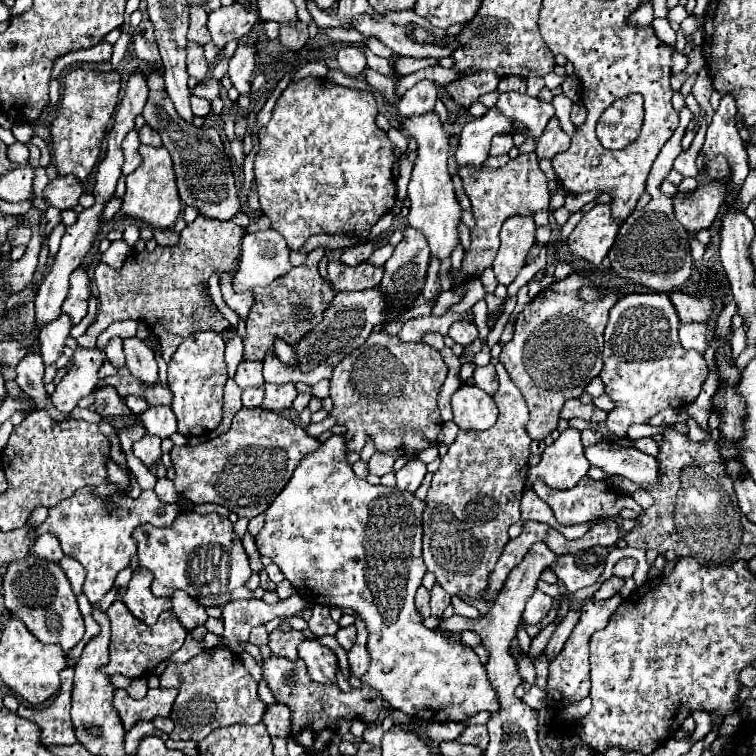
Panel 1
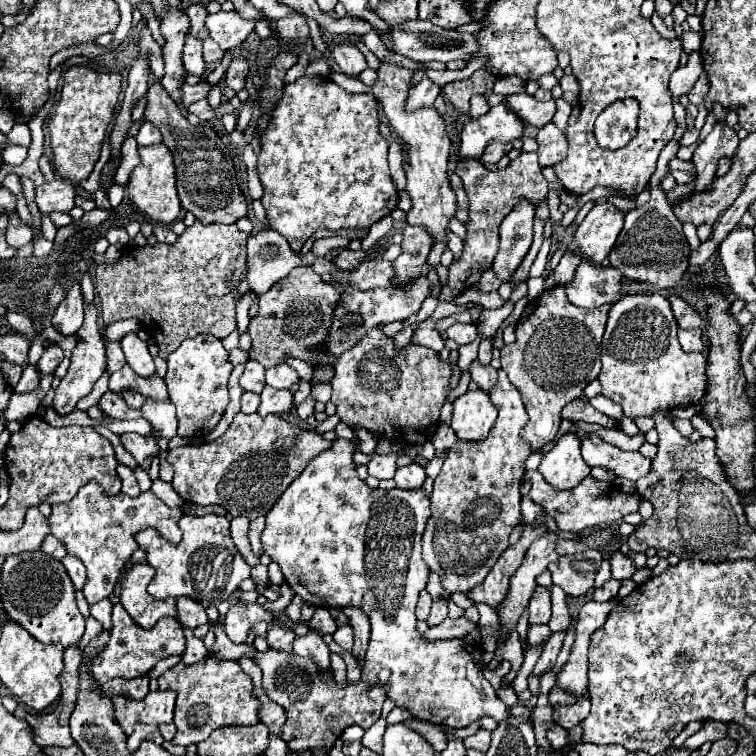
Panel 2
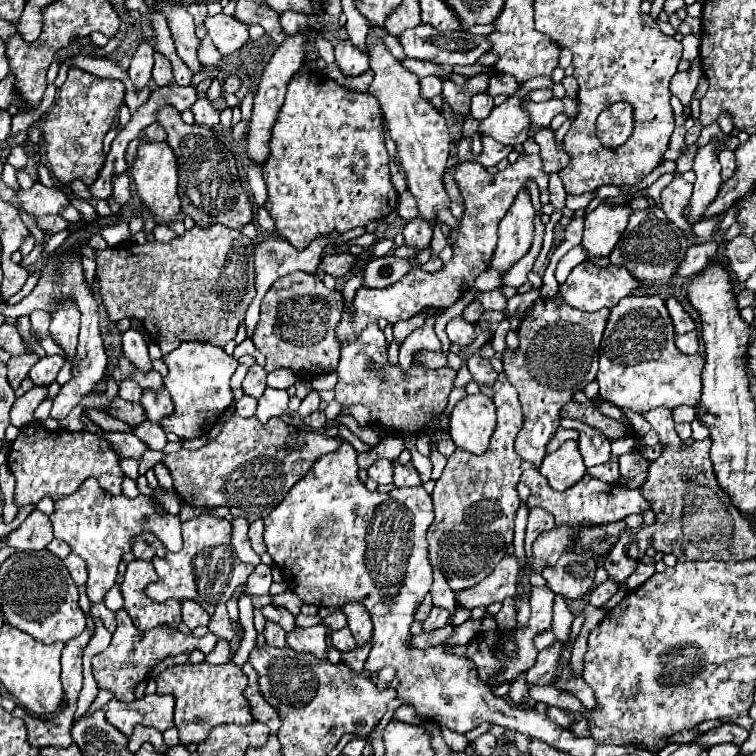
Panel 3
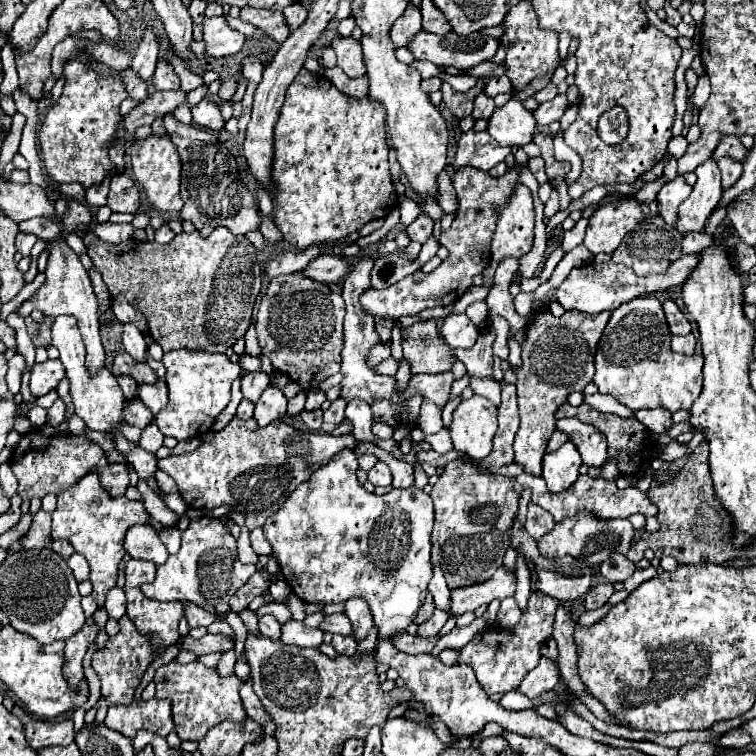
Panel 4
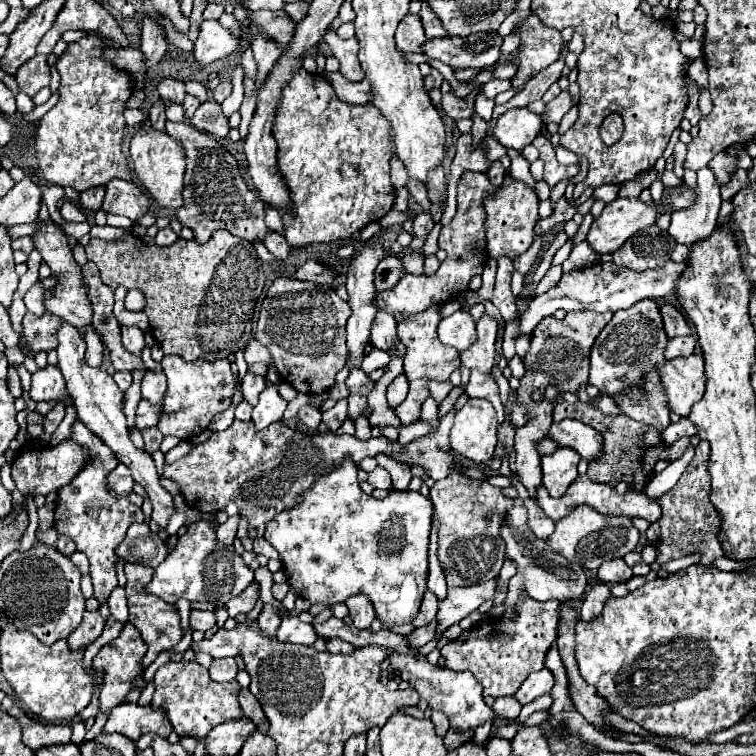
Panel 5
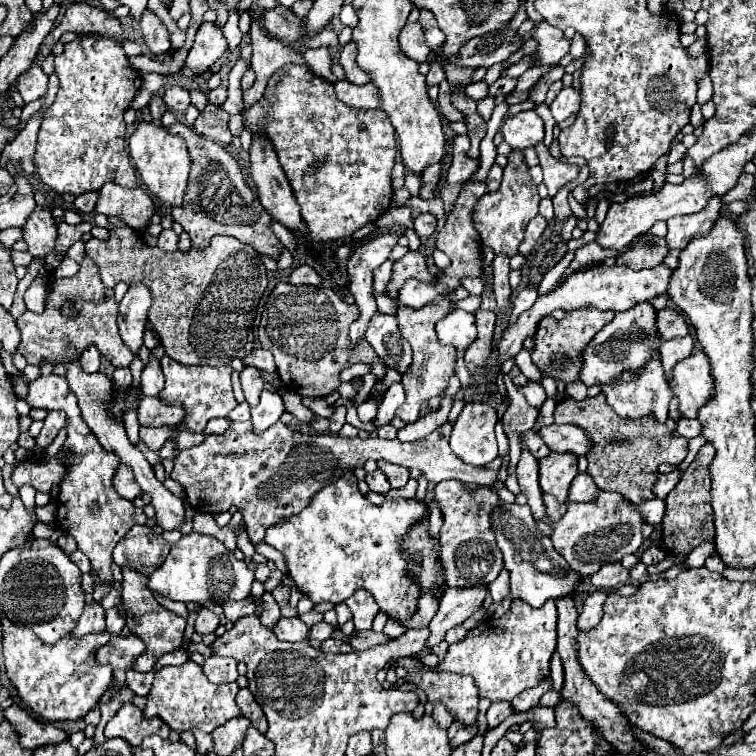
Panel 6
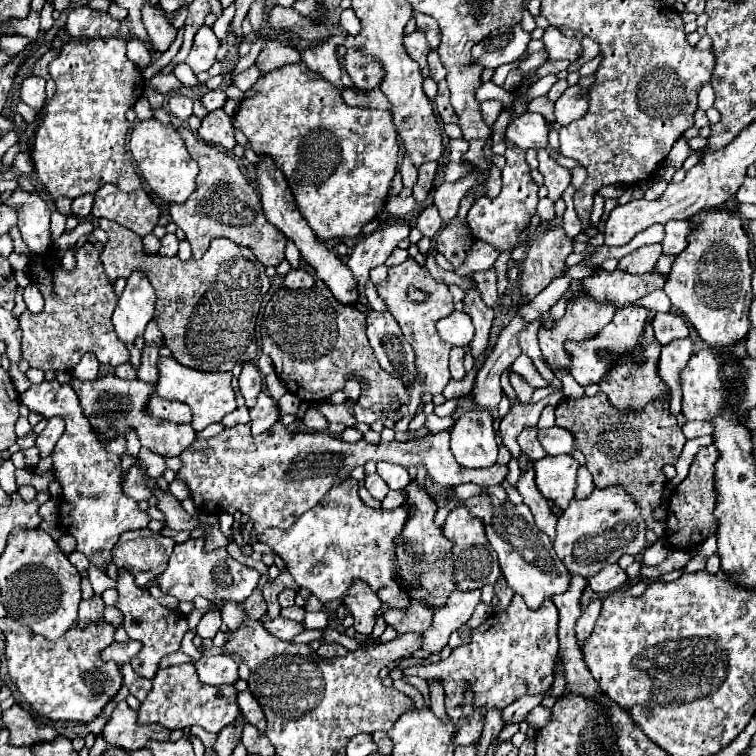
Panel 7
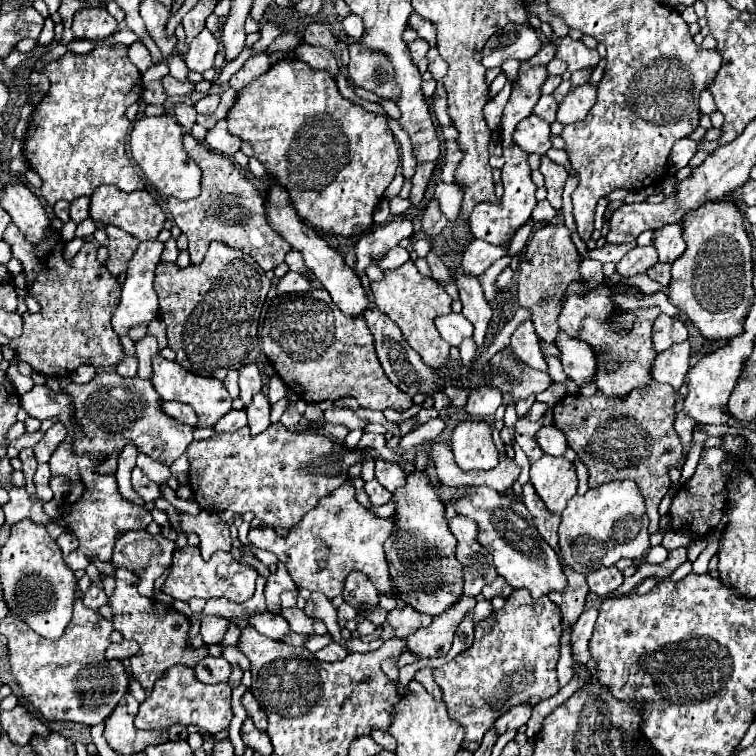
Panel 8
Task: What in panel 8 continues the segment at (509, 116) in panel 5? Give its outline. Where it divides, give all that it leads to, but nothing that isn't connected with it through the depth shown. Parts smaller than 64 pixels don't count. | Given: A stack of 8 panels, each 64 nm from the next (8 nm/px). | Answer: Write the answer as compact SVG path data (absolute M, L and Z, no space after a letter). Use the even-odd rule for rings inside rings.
M530 114L514 130L514 142L524 152L546 154L548 148L550 148L550 124L546 120L542 120L542 118Z

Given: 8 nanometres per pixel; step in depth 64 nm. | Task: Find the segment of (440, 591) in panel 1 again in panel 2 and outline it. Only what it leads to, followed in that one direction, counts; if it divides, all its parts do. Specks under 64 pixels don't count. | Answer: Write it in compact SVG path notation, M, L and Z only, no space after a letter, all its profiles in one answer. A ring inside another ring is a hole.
M438 598L432 602L432 612L428 616L428 624L436 626L448 616L448 598Z

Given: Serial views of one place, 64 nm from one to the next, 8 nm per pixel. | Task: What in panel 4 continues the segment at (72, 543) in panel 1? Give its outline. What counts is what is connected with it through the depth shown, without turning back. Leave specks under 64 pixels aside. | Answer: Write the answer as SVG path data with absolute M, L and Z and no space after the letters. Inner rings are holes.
M86 474L78 484L58 494L58 508L52 514L52 538L68 540L78 554L82 554L90 564L90 582L94 586L92 598L98 606L104 604L106 592L116 586L118 564L126 550L122 548L122 540L126 530L134 524L150 522L150 514L144 508L142 500L114 498L110 496L98 482L98 474ZM178 526L163 527L159 533L159 537L166 546L168 552L178 552L180 548L180 530Z

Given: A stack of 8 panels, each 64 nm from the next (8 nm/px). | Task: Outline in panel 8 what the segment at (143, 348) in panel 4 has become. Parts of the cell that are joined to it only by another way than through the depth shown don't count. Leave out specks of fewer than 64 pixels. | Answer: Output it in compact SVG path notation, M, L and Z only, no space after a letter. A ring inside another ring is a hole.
M144 240L144 242L140 242L134 258L130 260L130 266L126 272L126 282L122 286L122 298L120 298L120 304L116 306L114 316L112 316L112 328L118 336L128 336L128 332L132 328L146 326L156 318L158 296L152 288L152 280L154 280L154 268L160 262L162 250L164 250L164 244L160 240Z

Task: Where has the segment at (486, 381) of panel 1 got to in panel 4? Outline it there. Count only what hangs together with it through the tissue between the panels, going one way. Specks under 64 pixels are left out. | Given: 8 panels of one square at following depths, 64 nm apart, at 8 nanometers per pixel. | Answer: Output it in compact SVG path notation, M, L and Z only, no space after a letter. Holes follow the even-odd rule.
M488 330L478 336L478 340L472 348L454 350L456 358L466 364L466 370L470 376L478 376L478 378L492 378L494 376L492 342L494 342L494 330Z

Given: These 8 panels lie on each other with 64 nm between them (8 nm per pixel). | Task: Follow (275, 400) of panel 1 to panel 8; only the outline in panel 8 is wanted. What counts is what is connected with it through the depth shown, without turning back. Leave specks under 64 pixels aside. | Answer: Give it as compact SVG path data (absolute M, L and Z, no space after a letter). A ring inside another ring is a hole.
M256 394L254 402L250 406L246 406L248 426L250 426L250 432L254 436L264 432L272 424L270 422L270 408L272 408L272 404L268 402L268 398L264 394Z

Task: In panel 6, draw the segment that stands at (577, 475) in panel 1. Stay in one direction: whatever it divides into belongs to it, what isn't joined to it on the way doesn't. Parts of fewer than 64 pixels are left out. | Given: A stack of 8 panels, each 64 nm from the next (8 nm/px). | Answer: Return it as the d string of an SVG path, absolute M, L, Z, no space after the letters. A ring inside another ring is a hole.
M552 452L550 456L542 458L540 464L540 488L542 492L548 492L556 496L558 502L566 502L568 488L578 474L576 468L578 456L570 452Z

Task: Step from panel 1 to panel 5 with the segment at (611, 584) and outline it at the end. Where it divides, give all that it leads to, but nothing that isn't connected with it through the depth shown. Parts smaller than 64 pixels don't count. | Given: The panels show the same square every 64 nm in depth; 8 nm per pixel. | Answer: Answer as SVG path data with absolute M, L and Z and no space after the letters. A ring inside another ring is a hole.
M596 584L584 598L582 608L580 608L580 618L584 622L590 622L600 616L604 602L610 598L610 586L608 584Z

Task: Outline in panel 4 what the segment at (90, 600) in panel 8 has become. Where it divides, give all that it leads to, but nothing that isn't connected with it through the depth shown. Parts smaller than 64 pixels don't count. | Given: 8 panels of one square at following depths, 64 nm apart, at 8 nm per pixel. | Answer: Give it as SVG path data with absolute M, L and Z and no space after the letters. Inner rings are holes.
M86 618L86 624L82 626L80 632L70 636L66 640L64 648L64 676L70 688L78 688L78 684L84 680L84 668L82 668L82 658L86 656L88 646L94 642L98 634L98 628L94 626L92 618Z

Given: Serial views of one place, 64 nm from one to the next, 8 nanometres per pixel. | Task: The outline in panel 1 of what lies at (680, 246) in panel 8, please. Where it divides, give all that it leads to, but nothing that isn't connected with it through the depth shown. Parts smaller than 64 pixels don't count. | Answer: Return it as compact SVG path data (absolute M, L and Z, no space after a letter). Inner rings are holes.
M724 94L720 100L720 106L714 112L712 124L708 126L706 142L704 142L704 154L706 158L712 158L716 154L722 154L732 170L740 172L740 182L748 176L748 156L746 156L746 144L740 138L740 130L736 126L736 106L734 96Z

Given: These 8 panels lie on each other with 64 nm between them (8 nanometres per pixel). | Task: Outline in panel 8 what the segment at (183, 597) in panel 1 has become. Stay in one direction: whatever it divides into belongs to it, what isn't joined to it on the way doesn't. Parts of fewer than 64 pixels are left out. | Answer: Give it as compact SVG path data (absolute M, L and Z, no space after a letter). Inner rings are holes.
M204 616L202 624L200 624L202 640L206 644L216 644L216 642L222 640L226 628L228 628L228 620L226 618L222 618L222 616Z

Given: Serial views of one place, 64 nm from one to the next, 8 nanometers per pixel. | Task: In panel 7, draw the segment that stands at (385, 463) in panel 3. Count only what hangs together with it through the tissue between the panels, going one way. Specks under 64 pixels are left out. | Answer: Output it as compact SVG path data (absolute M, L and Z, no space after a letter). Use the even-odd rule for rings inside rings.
M374 472L374 474L370 474L370 476L366 476L366 490L376 498L376 500L384 500L384 496L388 494L388 490L390 488L386 488L386 482L384 480L380 480L380 476Z

